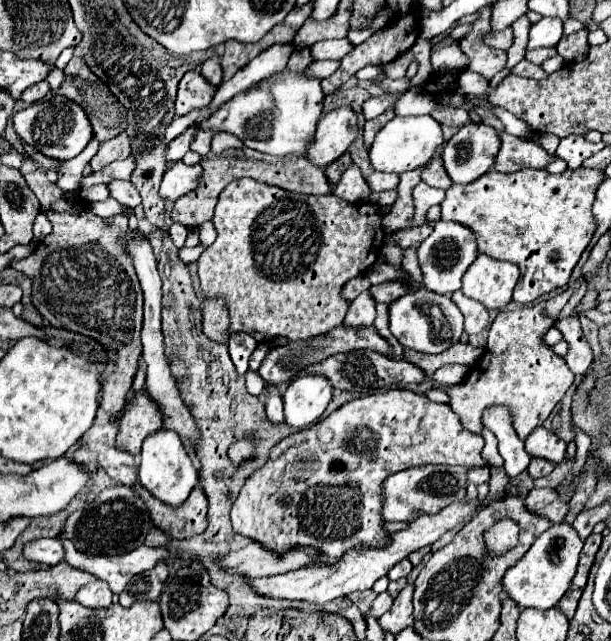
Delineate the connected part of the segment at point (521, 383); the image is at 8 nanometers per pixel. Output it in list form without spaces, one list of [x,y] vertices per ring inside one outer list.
[[[581,276],[575,286],[559,292],[549,300],[541,300],[535,306],[523,308],[521,312],[499,312],[499,316],[491,324],[487,348],[481,360],[477,360],[463,382],[445,388],[453,412],[457,412],[465,428],[479,434],[485,428],[481,420],[483,410],[497,404],[509,408],[519,438],[527,438],[531,430],[547,420],[555,404],[573,384],[573,372],[569,370],[565,358],[555,354],[553,348],[543,342],[543,336],[555,324],[561,308],[583,282],[585,280]]]

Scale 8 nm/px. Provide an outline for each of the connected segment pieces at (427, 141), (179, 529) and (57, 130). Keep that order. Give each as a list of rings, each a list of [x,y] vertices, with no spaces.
[[[395,116],[377,132],[373,146],[369,148],[369,158],[375,170],[403,174],[407,170],[415,170],[427,164],[441,142],[443,142],[441,124],[433,116],[405,116],[405,118]]]
[[[139,480],[131,486],[139,498],[145,502],[149,516],[157,528],[161,528],[165,534],[175,538],[191,538],[195,534],[201,534],[207,524],[207,496],[201,488],[193,488],[189,494],[189,500],[181,506],[169,506],[161,500],[157,500],[153,494],[149,494]]]
[[[53,96],[51,100],[33,102],[27,108],[15,112],[13,126],[23,142],[27,142],[35,150],[43,152],[45,156],[51,156],[57,160],[75,158],[87,146],[87,142],[93,138],[93,130],[91,130],[91,124],[89,124],[83,108],[79,104],[67,100],[65,96]]]

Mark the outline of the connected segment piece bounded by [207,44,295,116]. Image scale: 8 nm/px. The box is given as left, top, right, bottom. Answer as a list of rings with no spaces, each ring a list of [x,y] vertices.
[[[275,44],[273,48],[267,48],[265,52],[261,52],[255,60],[251,60],[245,68],[241,68],[241,72],[233,76],[233,80],[227,80],[217,88],[211,104],[207,106],[207,116],[215,114],[233,96],[241,94],[251,86],[257,86],[261,80],[281,74],[287,68],[287,62],[293,52],[295,52],[295,46],[291,44],[283,44],[283,46]]]

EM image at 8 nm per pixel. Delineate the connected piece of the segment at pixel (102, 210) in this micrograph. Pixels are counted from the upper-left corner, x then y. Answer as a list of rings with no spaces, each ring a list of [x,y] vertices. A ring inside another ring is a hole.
[[[109,197],[103,202],[93,202],[90,204],[89,209],[101,218],[109,218],[116,214],[124,214],[128,217],[128,225],[131,230],[137,229],[138,219],[135,216],[134,210],[125,207],[117,202],[112,197]]]

